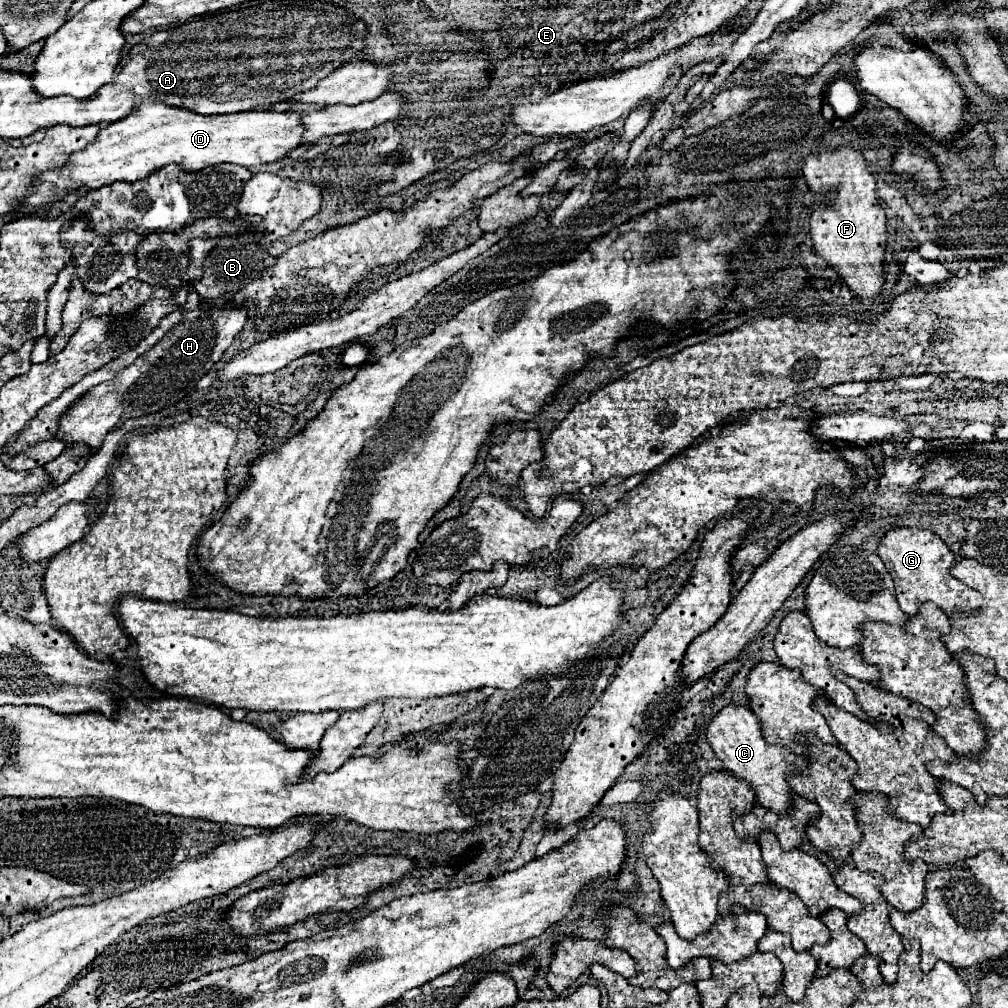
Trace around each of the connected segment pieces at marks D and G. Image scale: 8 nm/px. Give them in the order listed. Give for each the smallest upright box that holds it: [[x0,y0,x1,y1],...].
[[22,102,302,216],[878,528,980,616]]

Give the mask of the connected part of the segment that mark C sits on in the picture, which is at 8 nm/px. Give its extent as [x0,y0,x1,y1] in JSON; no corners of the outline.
[706,704,806,814]

